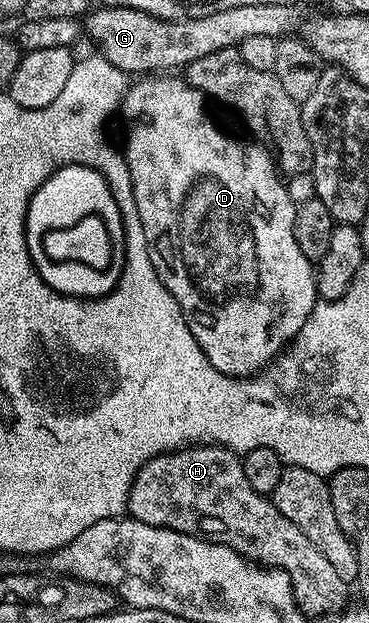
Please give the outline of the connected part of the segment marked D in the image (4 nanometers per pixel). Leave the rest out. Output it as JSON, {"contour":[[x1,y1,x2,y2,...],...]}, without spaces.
{"contour":[[139,77,128,86,123,96,121,111,123,123,127,126,127,144,121,151,127,158,129,177,133,177,133,197,137,201,137,213,141,213,141,225,145,229,145,241,149,249,149,257,153,261,153,269,157,269,157,277,173,293,177,305,181,305,181,313,193,333,193,337,201,345,205,357,221,373,236,377,250,377,259,374,275,356,294,339,295,334,305,325,309,313,317,302,316,268,312,260,297,249,297,237,293,237,296,204,290,199,287,184,277,170,275,160,270,151,258,142,246,143,243,139,234,139,226,135,213,120,207,116,203,108,205,96,198,87,192,87,186,78,175,77]]}

